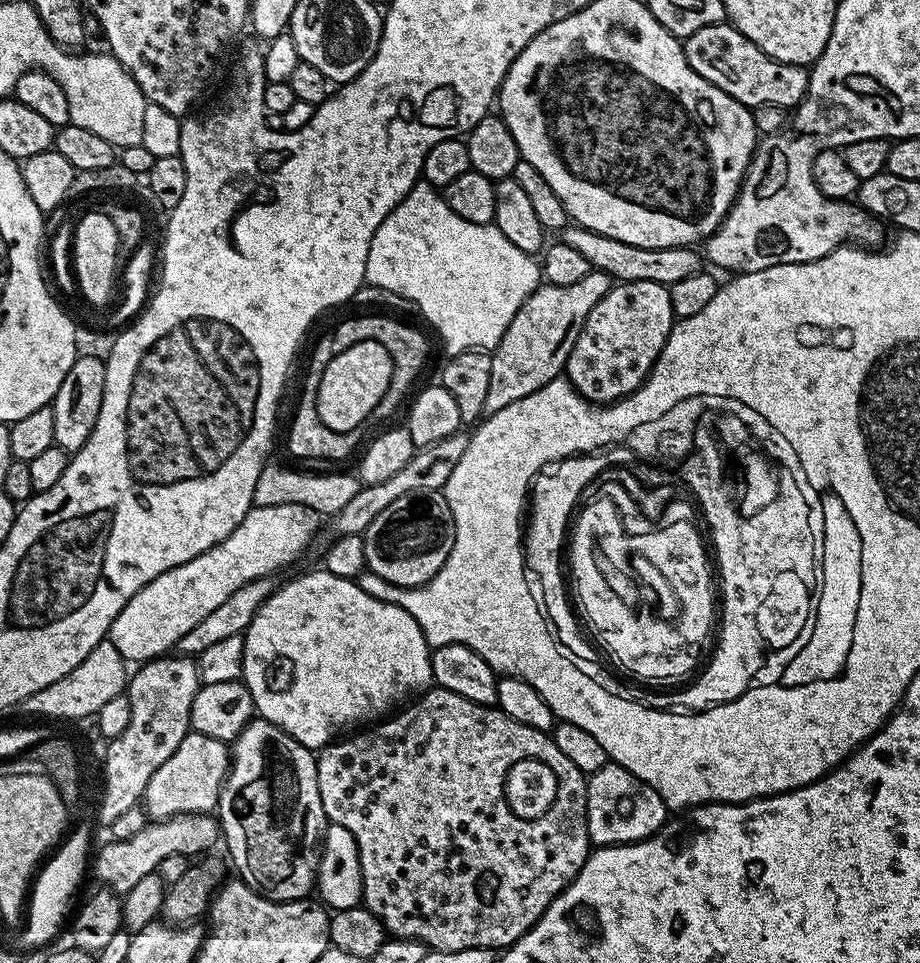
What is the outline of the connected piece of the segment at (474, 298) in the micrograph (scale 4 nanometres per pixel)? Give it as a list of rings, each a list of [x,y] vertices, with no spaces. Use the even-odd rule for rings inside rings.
[[[418,182],[406,194],[406,198],[402,198],[402,202],[398,202],[394,206],[394,210],[390,210],[390,214],[386,214],[386,218],[382,222],[382,226],[378,226],[378,230],[374,230],[374,238],[370,238],[370,254],[366,254],[366,274],[365,281],[373,288],[381,288],[382,290],[390,290],[394,294],[398,294],[405,302],[416,303],[416,308],[436,327],[438,335],[444,339],[444,344],[448,348],[455,349],[456,336],[484,336],[488,332],[488,316],[504,316],[510,318],[514,314],[518,314],[518,310],[522,306],[522,302],[538,287],[542,280],[542,268],[539,263],[536,264],[531,255],[522,250],[518,250],[518,246],[514,246],[514,242],[510,242],[510,238],[506,238],[506,234],[502,234],[502,230],[496,228],[495,223],[491,224],[475,224],[474,222],[466,222],[466,218],[458,218],[458,214],[454,214],[454,210],[450,210],[450,206],[446,206],[443,195],[437,189],[433,188],[427,182]]]

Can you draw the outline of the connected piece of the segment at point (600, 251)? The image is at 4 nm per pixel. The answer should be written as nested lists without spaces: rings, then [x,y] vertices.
[[[579,226],[563,229],[558,240],[559,243],[578,250],[578,254],[582,254],[590,262],[593,270],[604,272],[616,282],[658,282],[670,286],[674,282],[683,282],[686,278],[694,278],[694,274],[705,271],[706,268],[705,257],[692,246],[643,248]]]

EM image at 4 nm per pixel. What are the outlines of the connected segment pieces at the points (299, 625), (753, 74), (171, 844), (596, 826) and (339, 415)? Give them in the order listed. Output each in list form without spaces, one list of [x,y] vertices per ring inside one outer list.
[[[327,570],[319,571],[308,572],[305,576],[290,581],[289,584],[281,583],[272,596],[266,598],[266,602],[258,610],[258,614],[254,614],[250,626],[243,634],[244,667],[242,679],[254,698],[259,719],[268,720],[274,726],[286,730],[286,734],[290,734],[290,738],[302,742],[302,746],[313,750],[328,747],[329,744],[333,743],[334,738],[341,734],[348,734],[361,726],[383,721],[397,706],[403,705],[405,701],[417,694],[427,692],[434,684],[432,653],[428,647],[428,640],[422,634],[418,622],[414,622],[414,618],[410,618],[410,614],[406,614],[406,610],[402,610],[396,604],[389,604],[378,598],[370,598],[370,594],[366,594],[366,590],[362,590],[355,579],[347,580],[341,576],[335,576],[333,572]]]
[[[725,22],[706,26],[683,41],[684,53],[691,66],[706,82],[718,86],[748,108],[773,104],[785,110],[795,109],[808,93],[809,69],[803,64],[787,64],[770,58],[750,38]]]
[[[196,813],[194,815],[171,816],[168,820],[148,822],[144,829],[126,840],[109,839],[100,849],[95,849],[96,876],[105,888],[117,894],[129,892],[142,878],[153,875],[159,869],[162,858],[170,854],[182,854],[189,858],[199,857],[207,848],[212,848],[221,839],[222,833],[215,815]]]
[[[606,763],[598,771],[591,773],[587,781],[586,826],[588,827],[588,839],[593,845],[637,844],[640,840],[656,835],[669,819],[670,809],[662,802],[660,795],[646,782],[630,774],[630,770],[626,770],[621,764]]]
[[[367,340],[358,342],[346,350],[335,353],[332,361],[326,366],[322,374],[322,382],[317,390],[318,416],[330,428],[336,432],[352,432],[361,427],[363,420],[368,420],[378,402],[381,402],[383,395],[387,393],[391,382],[392,353],[382,346],[382,342]]]

